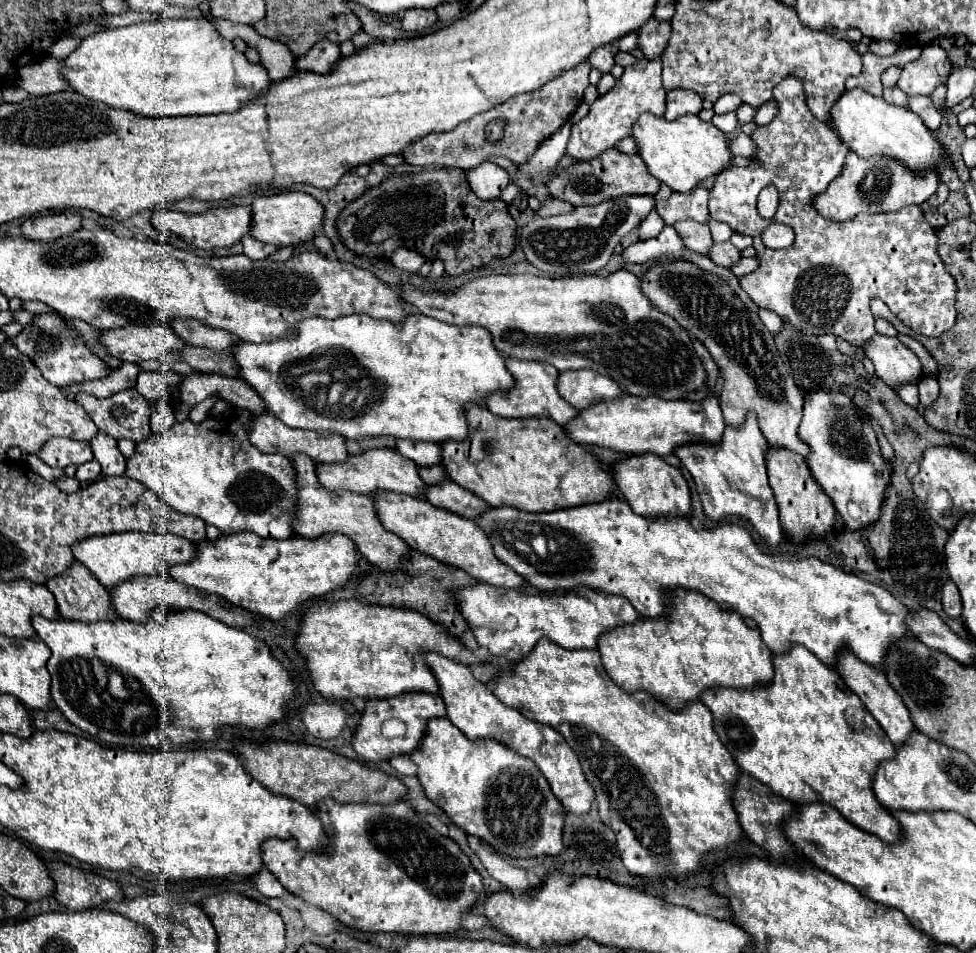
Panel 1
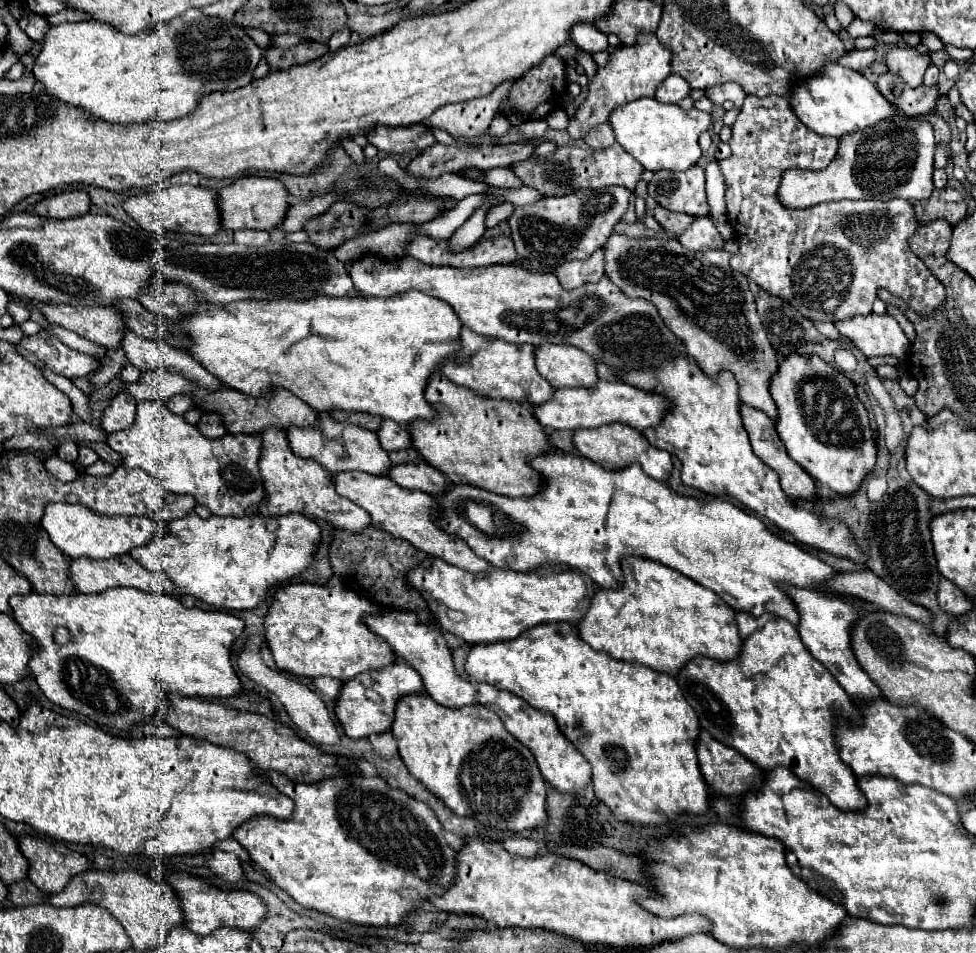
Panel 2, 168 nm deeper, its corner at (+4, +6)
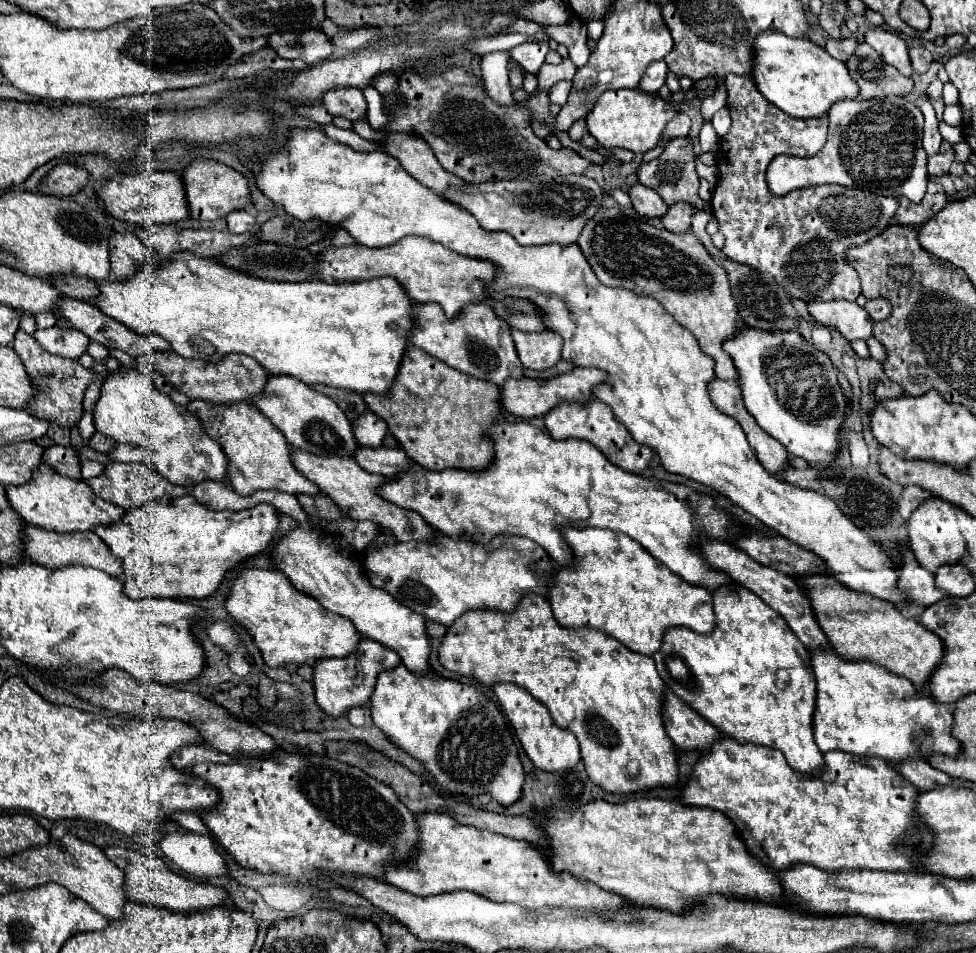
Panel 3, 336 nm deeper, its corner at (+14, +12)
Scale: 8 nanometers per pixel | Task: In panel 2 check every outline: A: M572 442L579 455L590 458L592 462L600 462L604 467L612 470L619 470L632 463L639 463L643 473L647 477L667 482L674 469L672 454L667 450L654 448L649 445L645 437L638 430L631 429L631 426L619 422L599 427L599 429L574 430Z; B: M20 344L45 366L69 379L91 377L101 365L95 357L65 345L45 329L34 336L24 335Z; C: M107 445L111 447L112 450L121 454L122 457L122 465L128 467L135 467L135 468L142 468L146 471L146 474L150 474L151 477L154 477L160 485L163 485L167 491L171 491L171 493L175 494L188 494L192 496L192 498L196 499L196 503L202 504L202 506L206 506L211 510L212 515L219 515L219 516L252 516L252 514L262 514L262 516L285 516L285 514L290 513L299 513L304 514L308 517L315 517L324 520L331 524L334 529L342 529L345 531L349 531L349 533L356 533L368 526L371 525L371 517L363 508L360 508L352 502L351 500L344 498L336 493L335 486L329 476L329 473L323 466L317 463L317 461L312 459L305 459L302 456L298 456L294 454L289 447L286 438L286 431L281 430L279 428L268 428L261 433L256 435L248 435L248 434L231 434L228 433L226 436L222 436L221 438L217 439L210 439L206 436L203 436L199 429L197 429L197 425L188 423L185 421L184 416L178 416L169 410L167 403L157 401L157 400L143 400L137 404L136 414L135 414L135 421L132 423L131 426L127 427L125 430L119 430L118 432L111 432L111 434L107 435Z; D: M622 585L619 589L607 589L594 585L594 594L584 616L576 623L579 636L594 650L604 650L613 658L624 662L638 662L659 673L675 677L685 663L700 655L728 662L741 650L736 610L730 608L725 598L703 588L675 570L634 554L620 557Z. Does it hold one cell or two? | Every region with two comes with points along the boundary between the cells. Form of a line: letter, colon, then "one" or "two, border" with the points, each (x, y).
A: one
B: one
C: two, border (259, 434), (260, 452), (257, 466), (263, 495), (257, 504), (258, 512)
D: one

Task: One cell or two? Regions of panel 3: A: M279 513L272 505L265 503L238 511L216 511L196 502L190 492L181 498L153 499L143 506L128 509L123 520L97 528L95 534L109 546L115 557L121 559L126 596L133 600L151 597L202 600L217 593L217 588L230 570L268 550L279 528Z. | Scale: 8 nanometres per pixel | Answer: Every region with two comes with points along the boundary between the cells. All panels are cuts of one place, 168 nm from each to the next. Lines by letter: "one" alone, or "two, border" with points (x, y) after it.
A: one

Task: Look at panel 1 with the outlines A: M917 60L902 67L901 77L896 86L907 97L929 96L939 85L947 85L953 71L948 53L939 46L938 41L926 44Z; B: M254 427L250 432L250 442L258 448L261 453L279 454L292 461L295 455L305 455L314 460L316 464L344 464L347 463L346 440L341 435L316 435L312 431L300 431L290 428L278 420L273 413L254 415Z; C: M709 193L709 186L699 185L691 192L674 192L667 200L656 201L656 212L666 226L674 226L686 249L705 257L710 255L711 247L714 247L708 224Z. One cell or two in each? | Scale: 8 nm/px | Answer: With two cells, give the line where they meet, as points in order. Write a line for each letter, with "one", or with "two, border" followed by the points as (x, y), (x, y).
A: one
B: one
C: two, border (707, 223), (687, 218), (673, 225)

